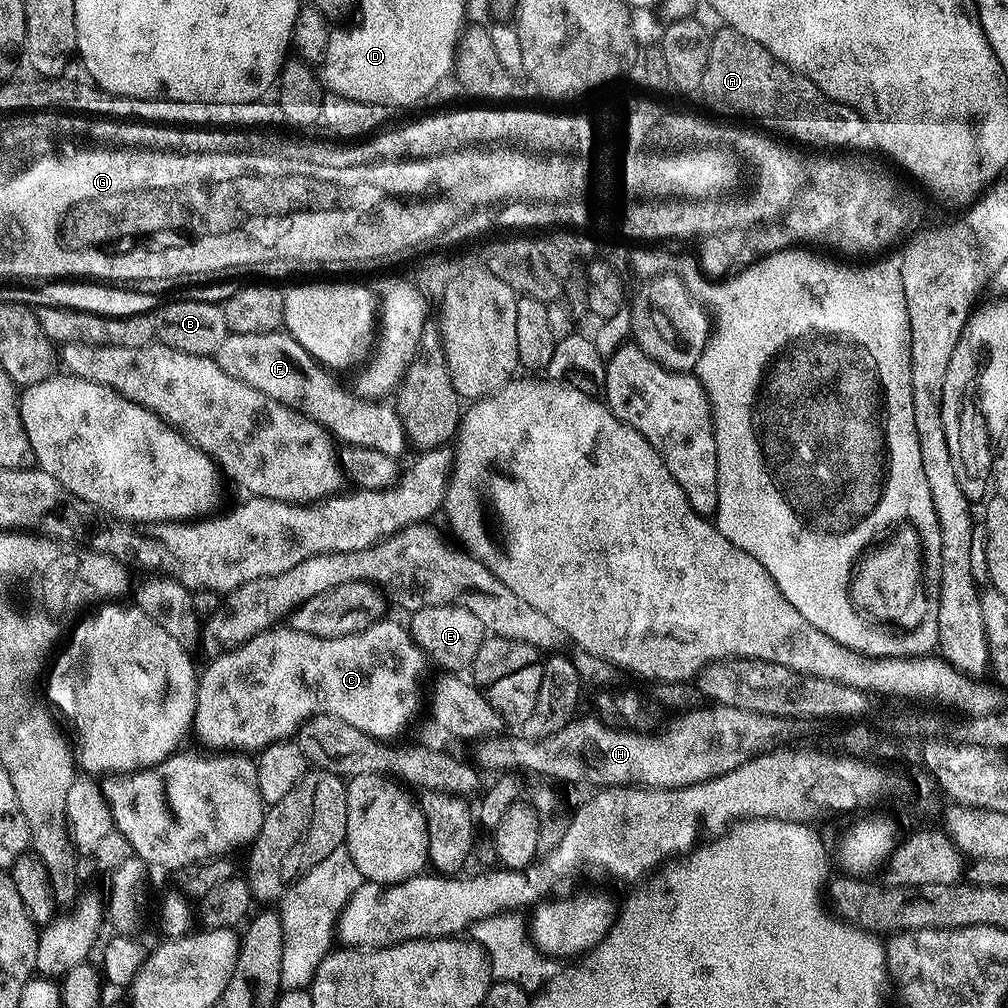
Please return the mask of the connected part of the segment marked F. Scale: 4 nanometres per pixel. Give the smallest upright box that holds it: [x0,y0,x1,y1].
[214,331,406,457]

